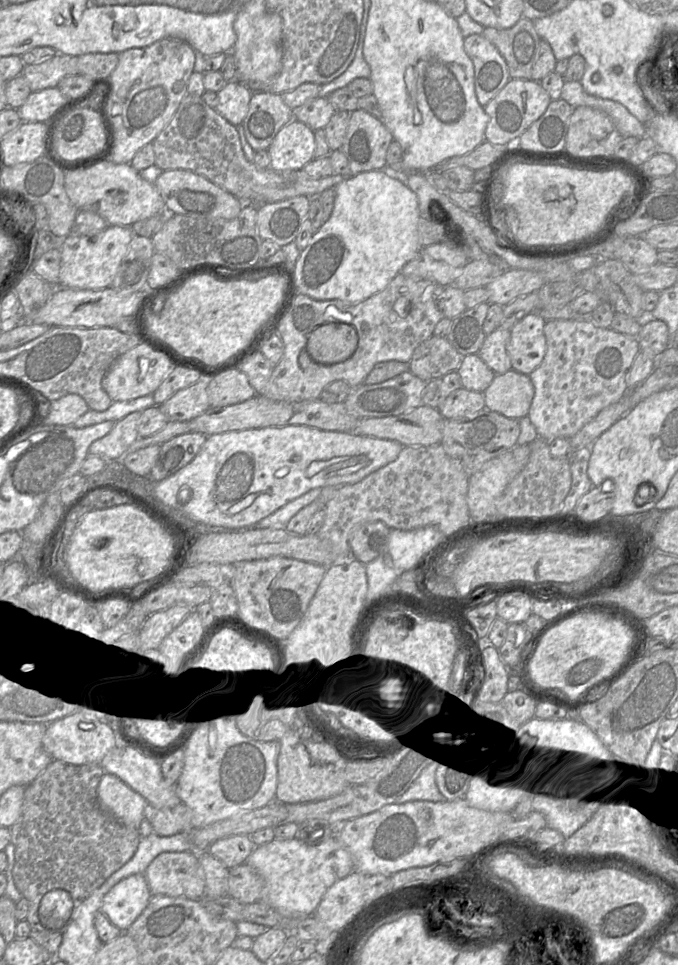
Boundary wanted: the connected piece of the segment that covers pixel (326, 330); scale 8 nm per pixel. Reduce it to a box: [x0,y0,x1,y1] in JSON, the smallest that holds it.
[306,323,358,365]

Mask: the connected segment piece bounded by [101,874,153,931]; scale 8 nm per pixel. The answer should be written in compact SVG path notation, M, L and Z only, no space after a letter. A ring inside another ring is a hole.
M140 874L111 893L101 911L122 931L128 931L148 907L152 896L146 874Z

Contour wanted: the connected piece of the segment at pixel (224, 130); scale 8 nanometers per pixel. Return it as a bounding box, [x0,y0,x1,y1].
[151,93,345,204]

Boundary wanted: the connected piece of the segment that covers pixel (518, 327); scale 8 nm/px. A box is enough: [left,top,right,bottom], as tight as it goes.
[506,312,546,375]

